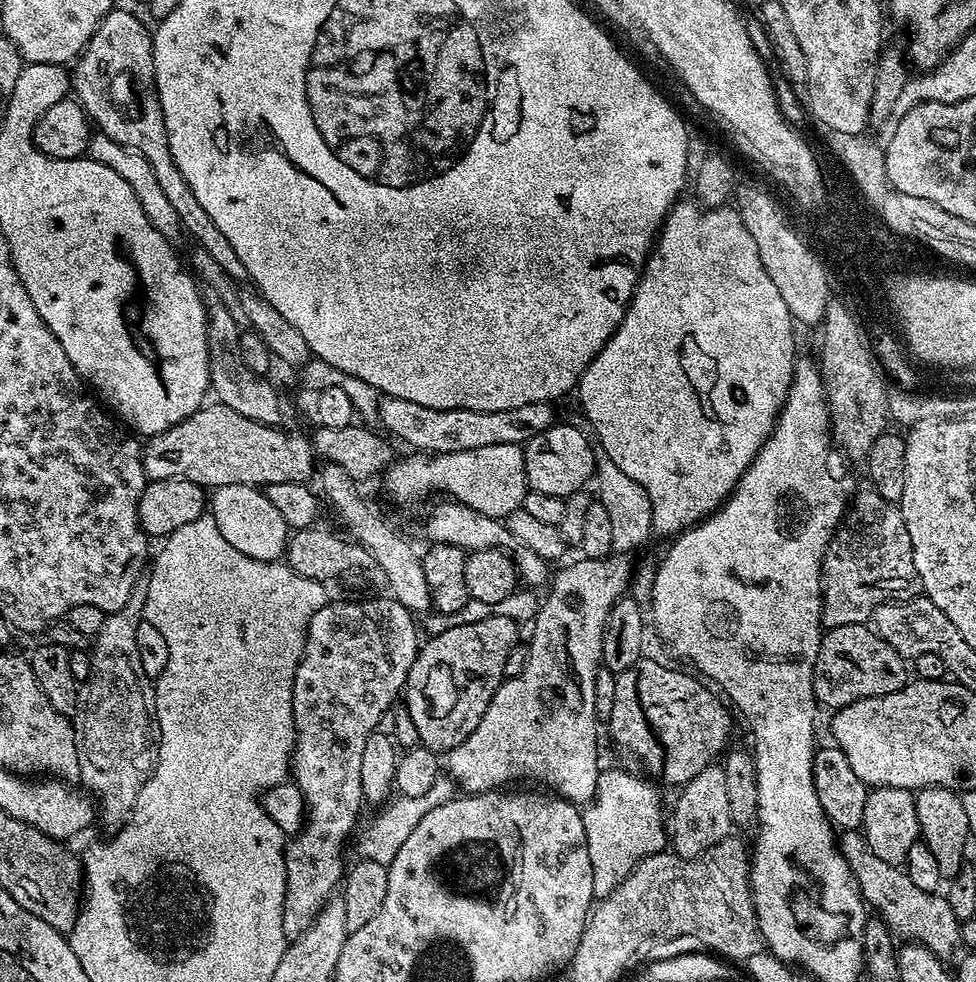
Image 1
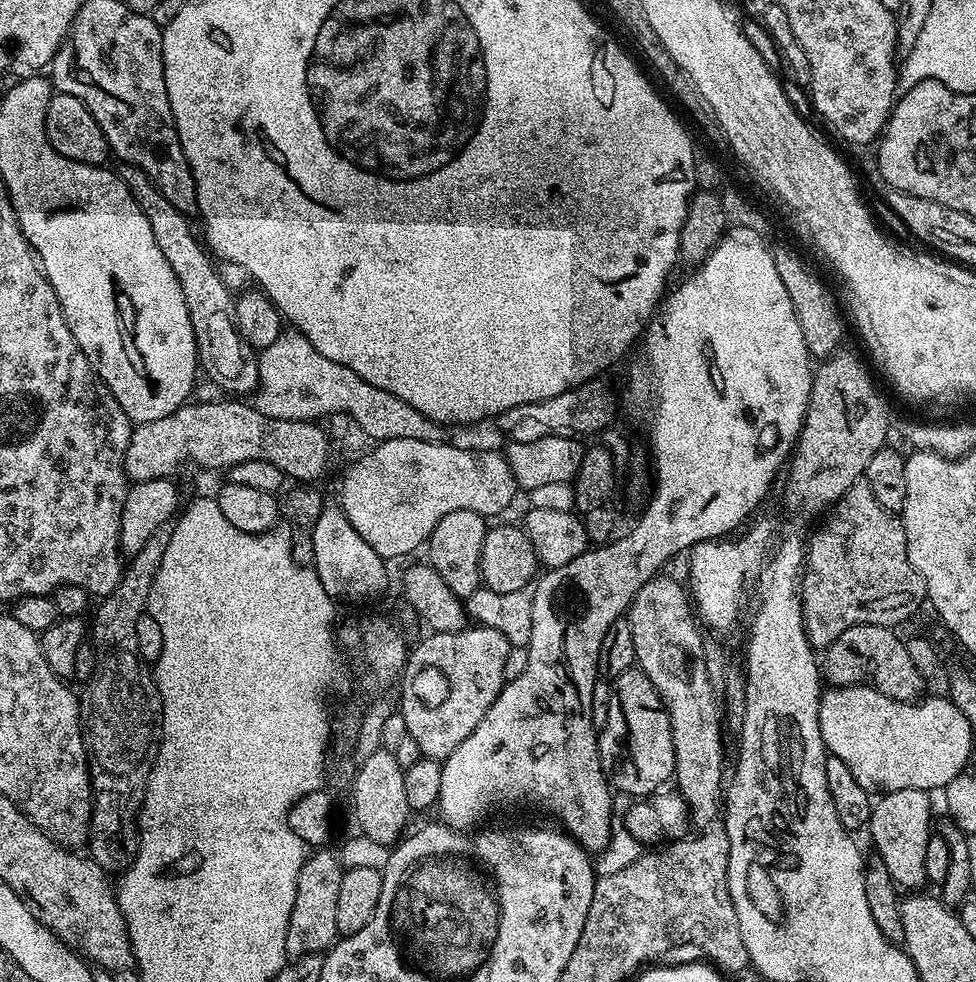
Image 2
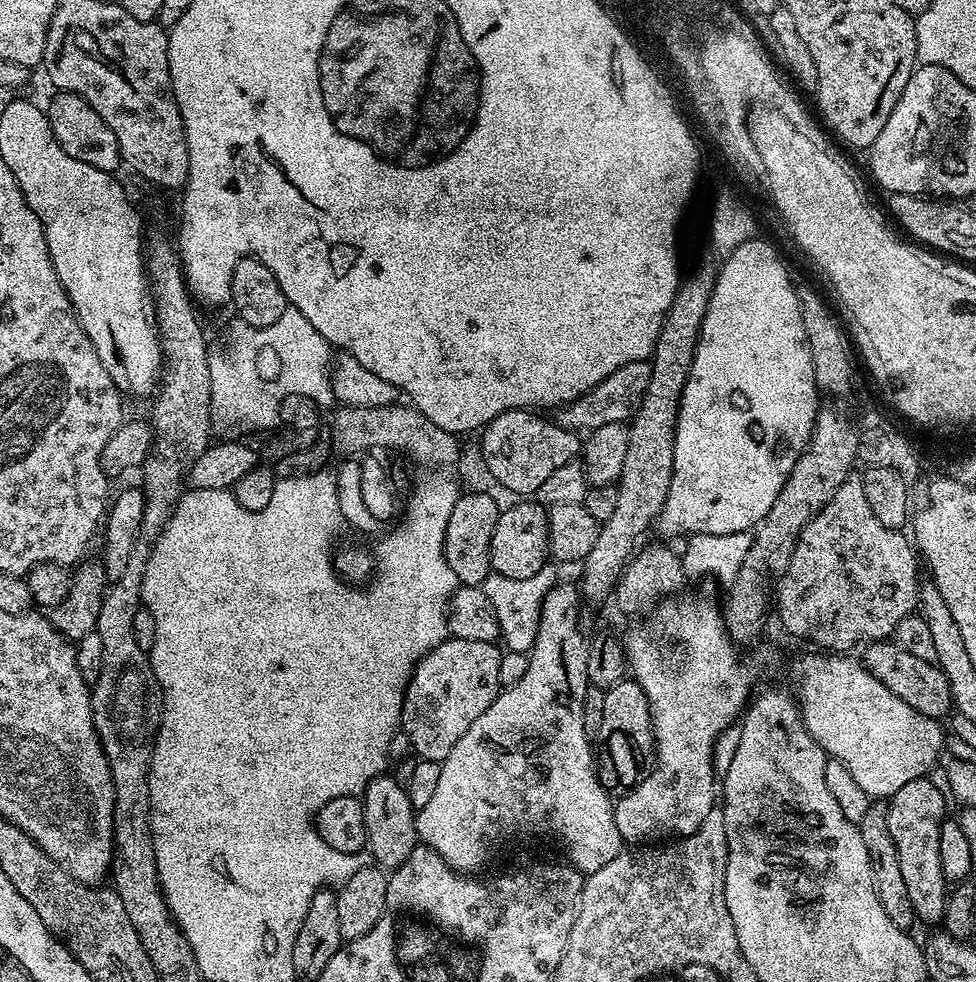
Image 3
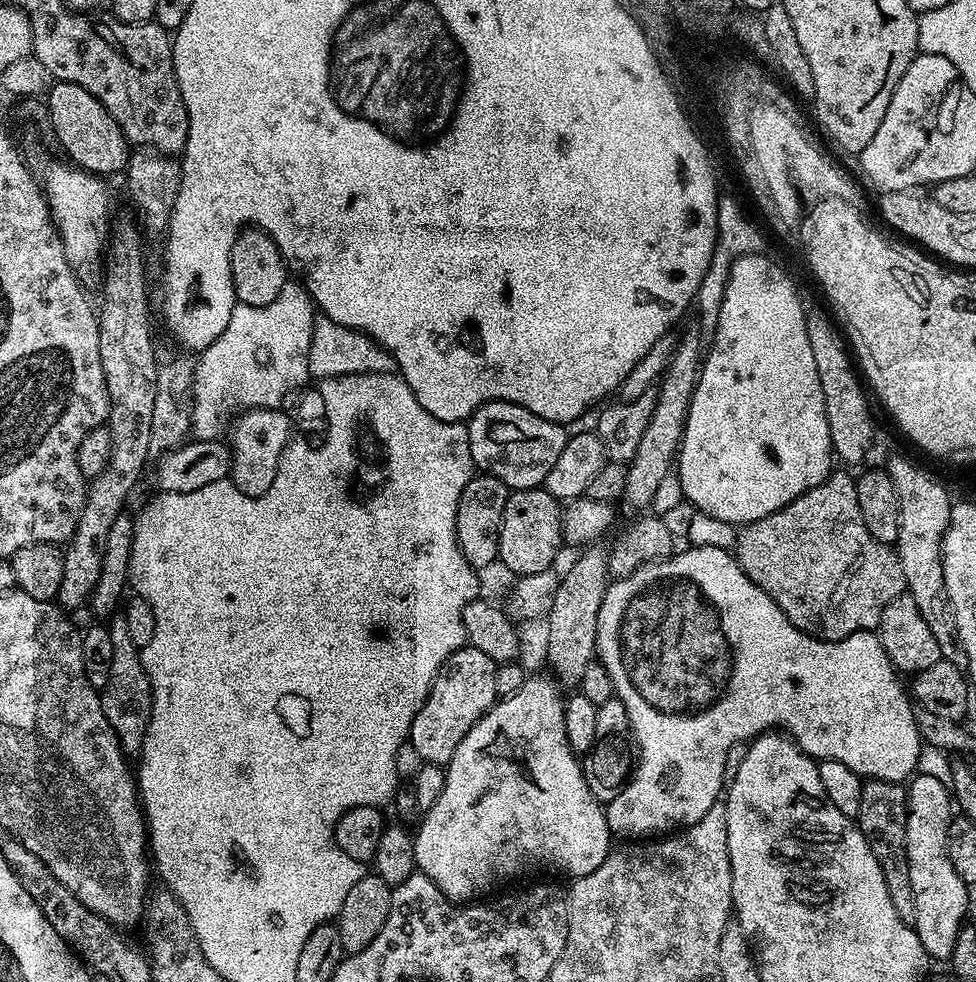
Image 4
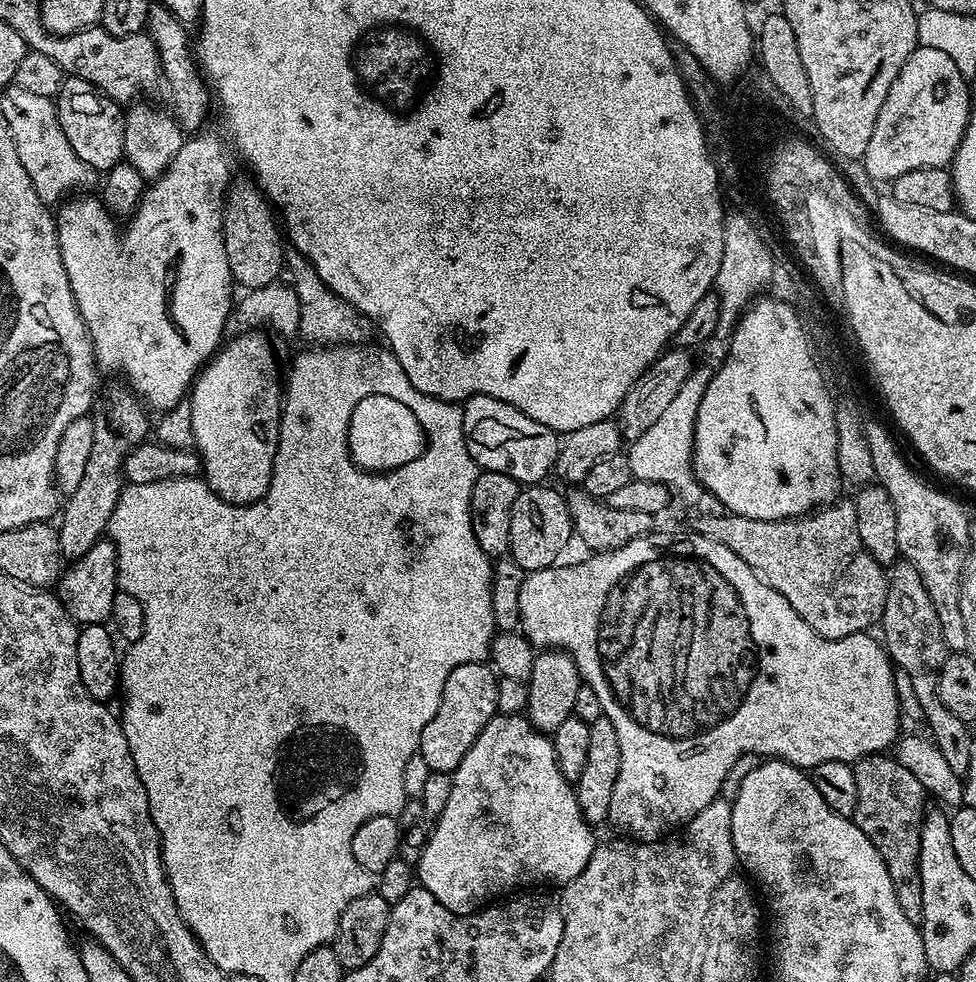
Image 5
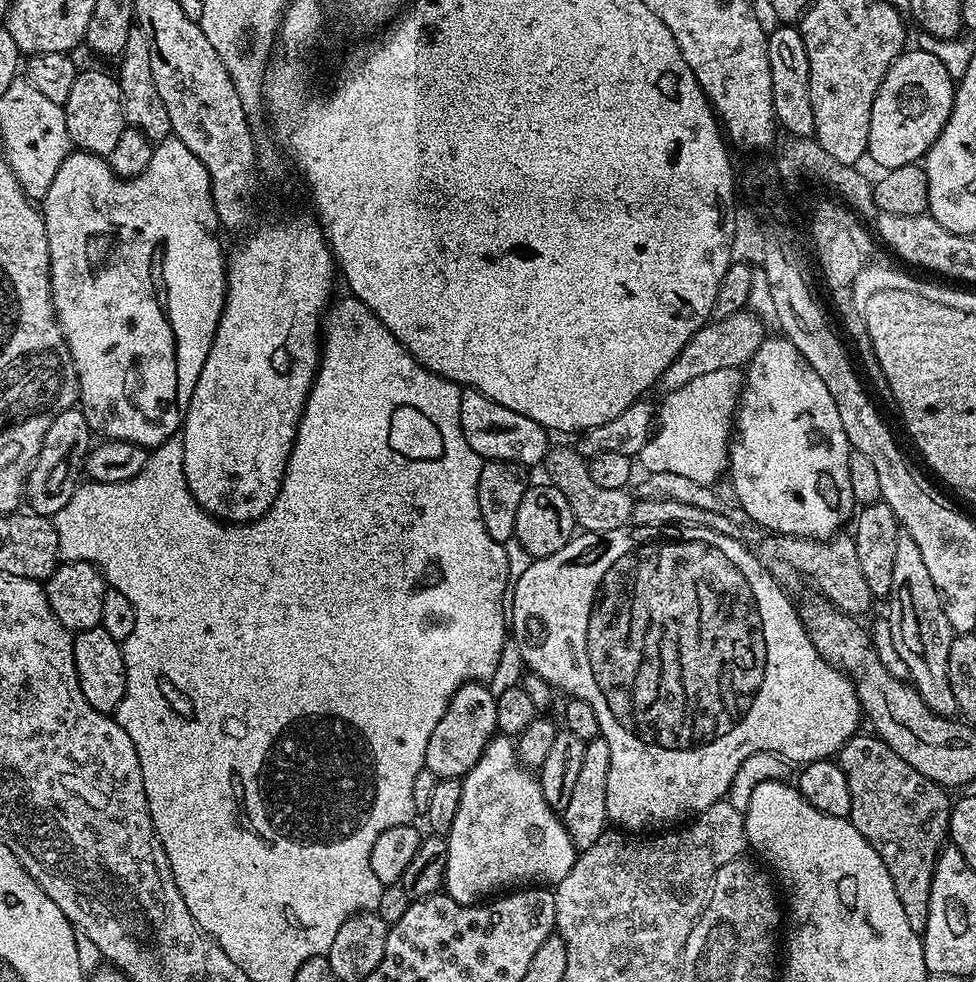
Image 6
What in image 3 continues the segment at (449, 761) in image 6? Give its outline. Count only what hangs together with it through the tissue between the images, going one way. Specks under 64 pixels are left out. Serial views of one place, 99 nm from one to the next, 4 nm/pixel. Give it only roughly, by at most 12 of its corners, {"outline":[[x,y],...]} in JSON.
{"outline":[[449,638],[420,659],[400,722],[443,761],[500,695],[501,649]]}

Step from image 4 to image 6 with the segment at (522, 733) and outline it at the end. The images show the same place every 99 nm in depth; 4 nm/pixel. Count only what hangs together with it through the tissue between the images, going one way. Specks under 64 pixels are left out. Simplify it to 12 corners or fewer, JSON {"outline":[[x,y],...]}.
{"outline":[[503,734],[463,776],[442,888],[555,886],[578,855]]}

